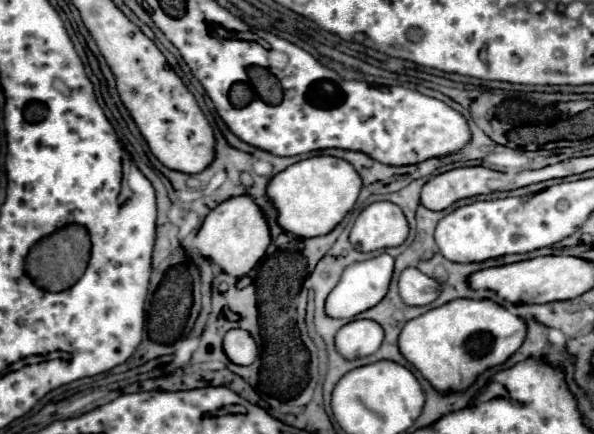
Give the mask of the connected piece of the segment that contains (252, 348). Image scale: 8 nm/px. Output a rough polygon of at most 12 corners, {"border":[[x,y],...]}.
{"border":[[230,329],[224,353],[236,365],[250,365],[258,345],[248,331]]}

